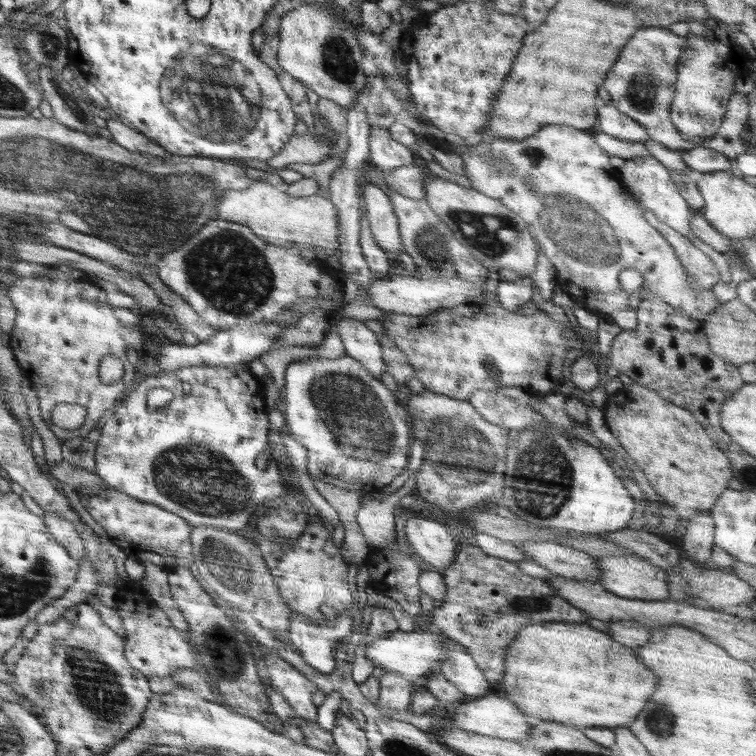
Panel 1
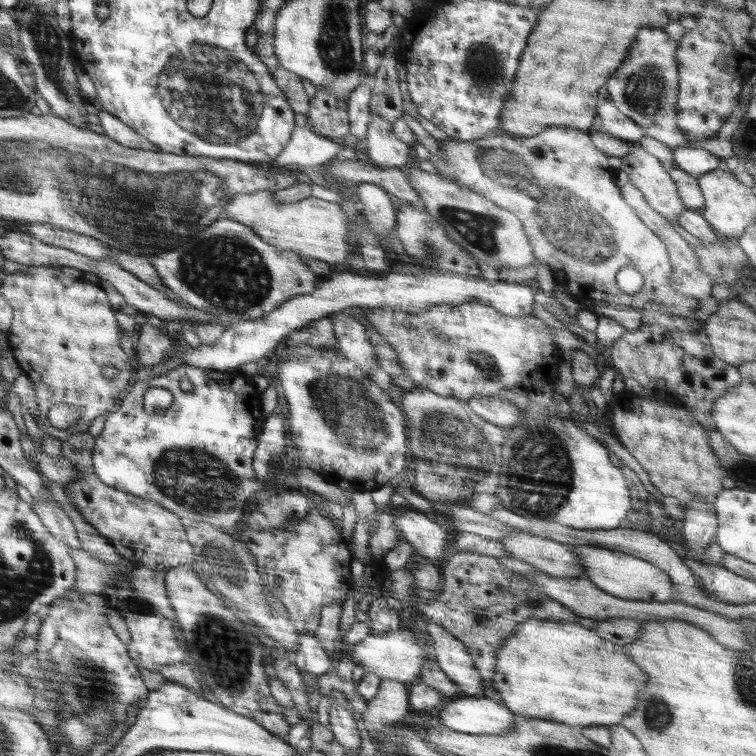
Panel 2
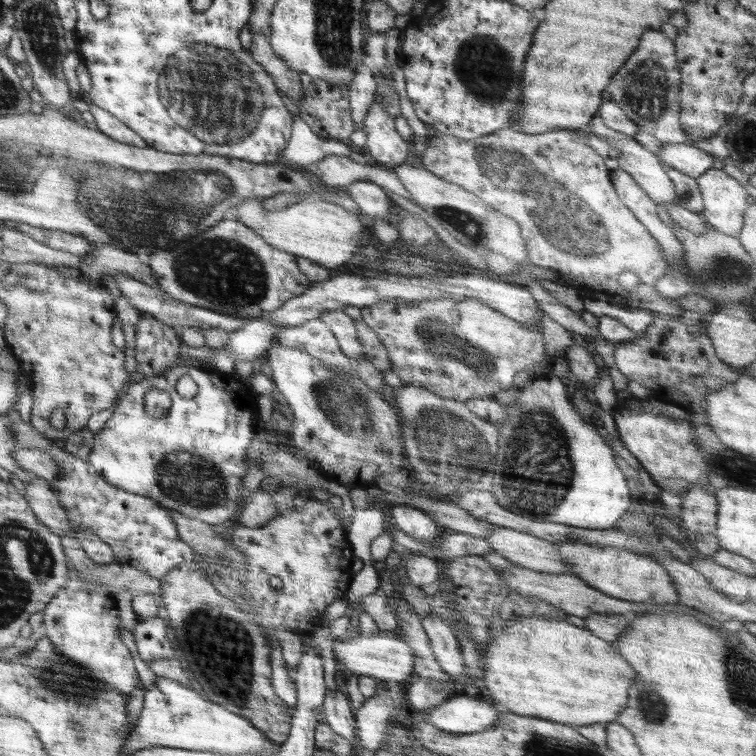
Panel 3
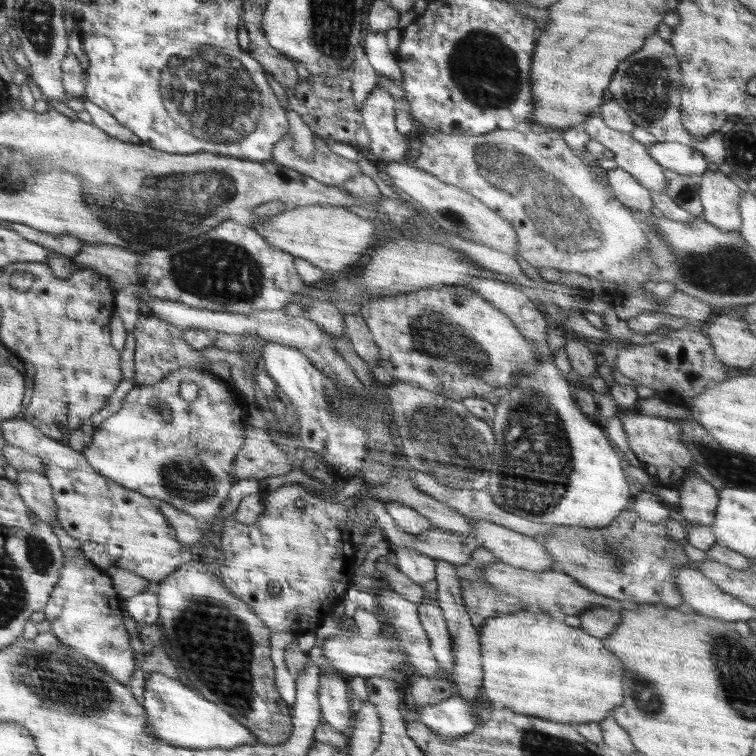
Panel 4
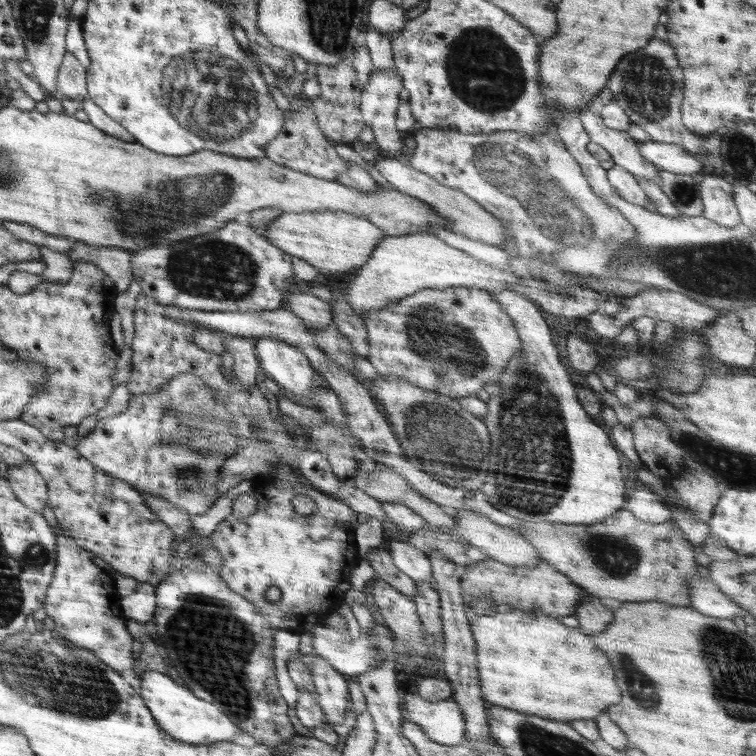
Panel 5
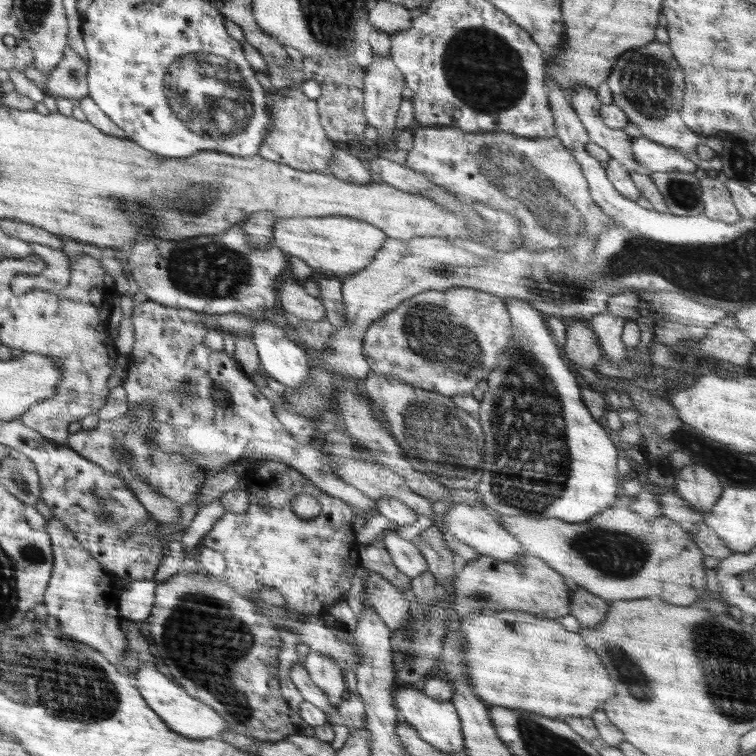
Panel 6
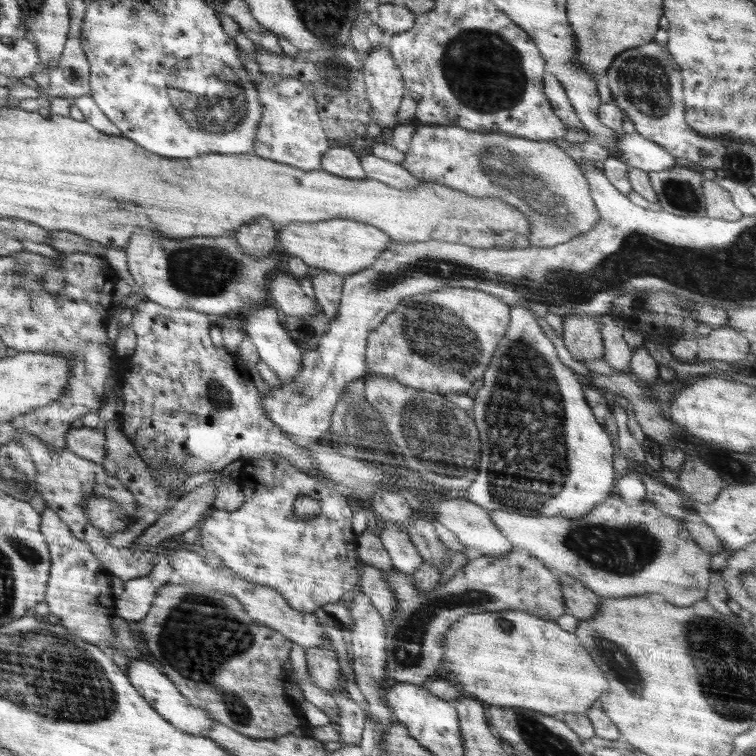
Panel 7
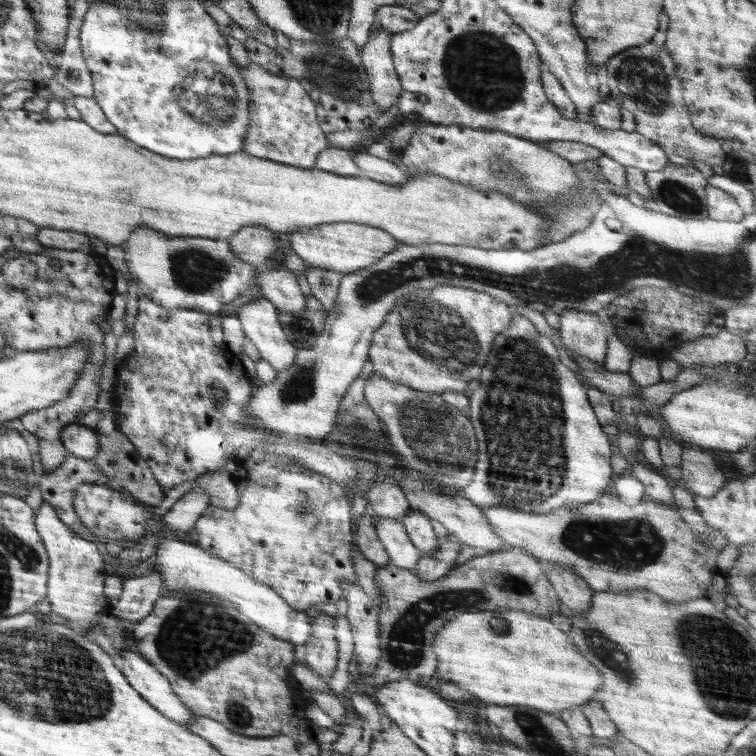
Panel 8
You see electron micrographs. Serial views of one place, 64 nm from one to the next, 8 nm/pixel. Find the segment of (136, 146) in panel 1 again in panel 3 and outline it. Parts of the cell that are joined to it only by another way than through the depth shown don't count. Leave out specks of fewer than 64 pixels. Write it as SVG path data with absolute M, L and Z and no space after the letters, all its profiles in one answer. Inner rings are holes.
M89 101L87 103L99 132L106 134L106 136L121 144L138 146L138 148L149 146L146 140L143 140L136 132L133 132L128 126L125 126L119 118L116 118L113 114L96 106L94 103L90 103Z

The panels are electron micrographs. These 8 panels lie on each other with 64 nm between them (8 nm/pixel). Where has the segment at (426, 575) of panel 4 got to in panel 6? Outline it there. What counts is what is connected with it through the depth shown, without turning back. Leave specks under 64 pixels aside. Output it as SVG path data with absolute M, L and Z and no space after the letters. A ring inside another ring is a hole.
M392 528L381 539L386 551L392 557L394 566L406 576L416 578L428 570L428 563L417 546L413 542L400 538Z

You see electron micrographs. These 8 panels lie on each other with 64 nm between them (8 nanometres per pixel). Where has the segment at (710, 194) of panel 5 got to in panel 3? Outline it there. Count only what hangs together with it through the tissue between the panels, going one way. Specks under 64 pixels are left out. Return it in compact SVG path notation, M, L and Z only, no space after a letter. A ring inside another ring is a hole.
M723 169L707 170L697 178L697 184L703 202L703 209L700 213L707 224L724 234L736 236L744 226L746 208L755 202L753 197L744 186L742 187L741 183L728 175Z

